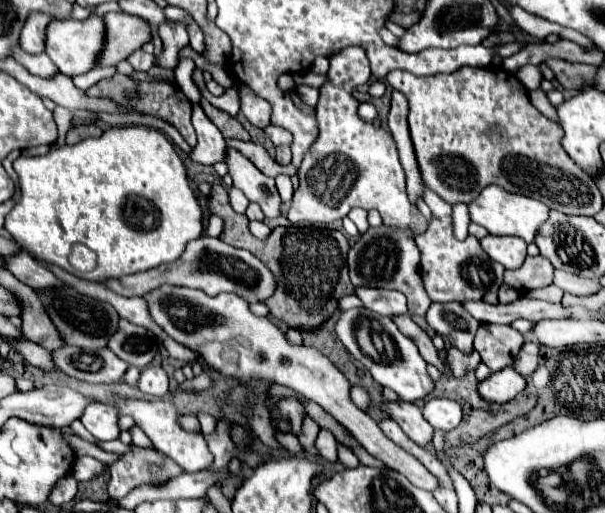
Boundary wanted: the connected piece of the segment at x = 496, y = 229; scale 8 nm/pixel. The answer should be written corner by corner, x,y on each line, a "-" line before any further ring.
489,185
487,189
483,189
483,193
469,205
469,213
471,213
471,221
485,227
491,235
517,235
521,237
525,243
533,243
539,227
547,221
549,217
549,207
543,205
541,201
535,201
531,197
523,197
523,195
513,195
513,193
503,193
503,189

